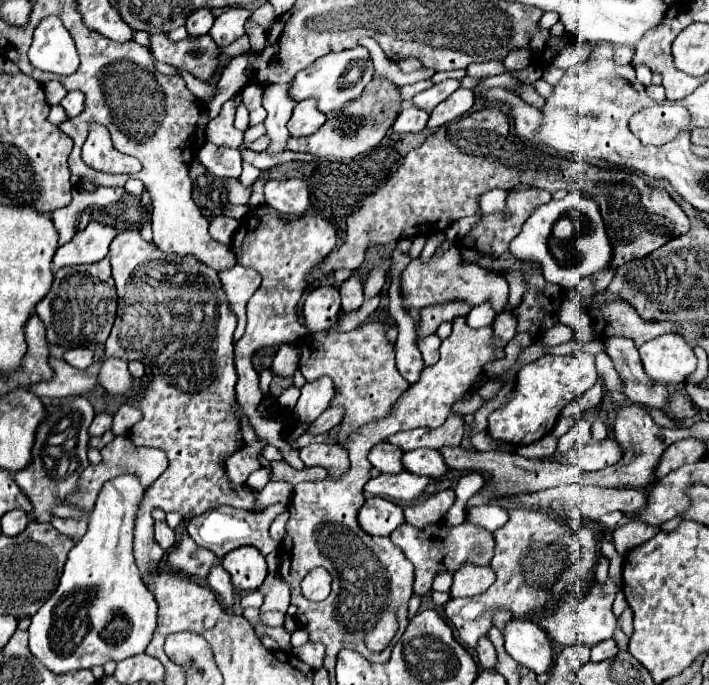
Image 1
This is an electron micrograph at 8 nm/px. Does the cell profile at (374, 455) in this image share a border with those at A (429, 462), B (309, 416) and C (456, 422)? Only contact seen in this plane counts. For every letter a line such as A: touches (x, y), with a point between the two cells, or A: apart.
A: touches (401, 461)
B: apart
C: touches (394, 445)

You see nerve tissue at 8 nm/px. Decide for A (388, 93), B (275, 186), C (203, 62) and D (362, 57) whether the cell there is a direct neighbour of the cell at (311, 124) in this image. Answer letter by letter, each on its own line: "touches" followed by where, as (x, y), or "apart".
A: touches (311, 134)
B: apart
C: apart
D: touches (316, 104)

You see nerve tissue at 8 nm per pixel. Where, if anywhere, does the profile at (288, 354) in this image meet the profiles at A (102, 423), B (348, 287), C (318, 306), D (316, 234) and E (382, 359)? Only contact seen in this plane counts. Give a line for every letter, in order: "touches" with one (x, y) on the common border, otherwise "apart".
A: apart
B: apart
C: apart
D: touches (290, 343)
E: touches (300, 355)

